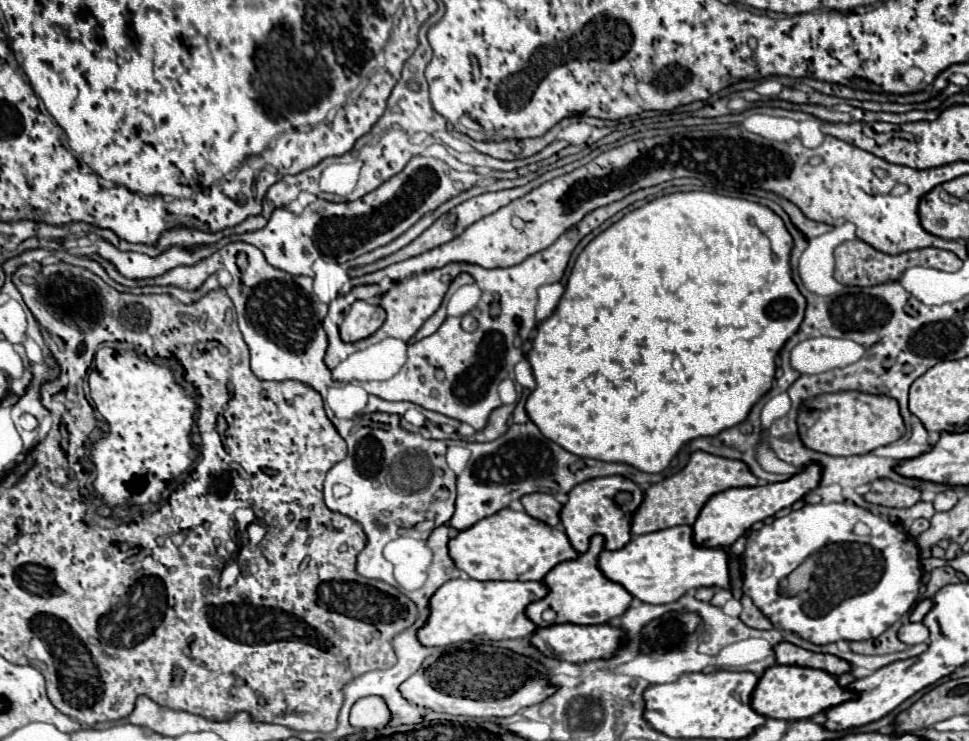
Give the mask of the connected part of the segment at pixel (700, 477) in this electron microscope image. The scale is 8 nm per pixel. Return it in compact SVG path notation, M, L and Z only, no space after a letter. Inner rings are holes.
M694 451L682 471L676 475L650 485L644 491L644 501L640 507L634 511L632 521L630 521L630 533L634 535L644 535L652 531L660 531L666 527L676 527L676 525L692 525L704 507L704 503L730 487L754 487L758 485L758 479L748 471L748 467L742 461L710 455L704 451Z

